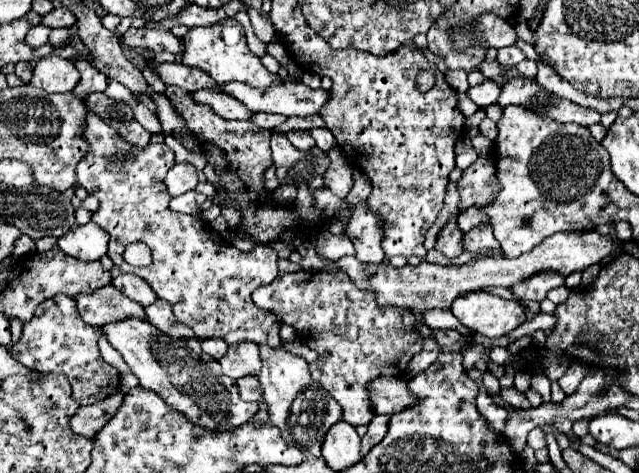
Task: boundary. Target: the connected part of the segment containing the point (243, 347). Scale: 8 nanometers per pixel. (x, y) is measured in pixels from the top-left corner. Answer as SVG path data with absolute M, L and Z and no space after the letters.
M241 342L237 346L229 346L227 356L221 358L221 366L225 370L225 376L231 376L235 380L243 376L257 376L261 370L259 346L253 342Z

